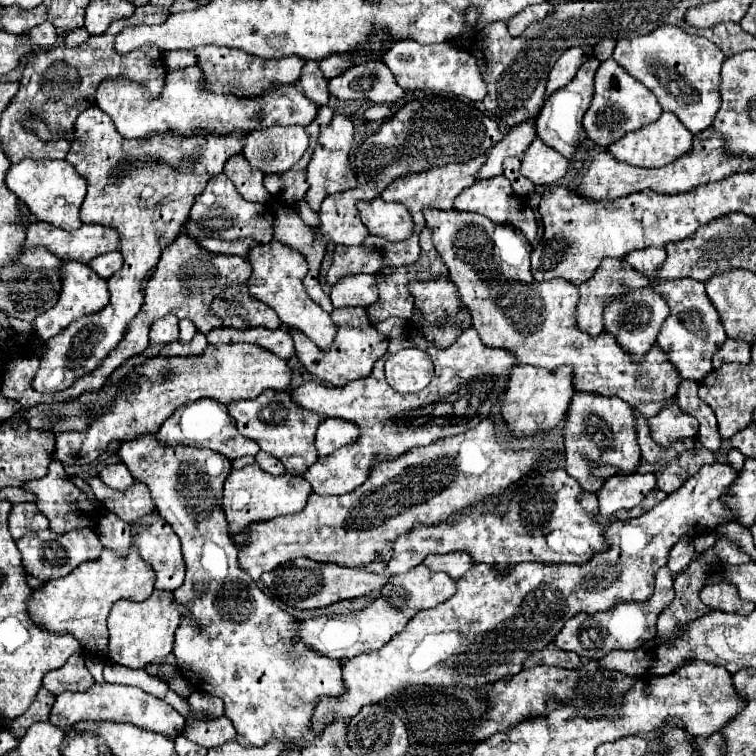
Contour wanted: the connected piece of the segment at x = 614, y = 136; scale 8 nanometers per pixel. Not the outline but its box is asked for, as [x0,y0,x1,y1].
[583,59,663,147]

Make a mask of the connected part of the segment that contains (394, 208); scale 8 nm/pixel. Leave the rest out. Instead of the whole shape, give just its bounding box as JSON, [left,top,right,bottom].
[357,197,413,241]

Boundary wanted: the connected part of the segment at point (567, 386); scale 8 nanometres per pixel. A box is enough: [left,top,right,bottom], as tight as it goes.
[501,365,575,437]

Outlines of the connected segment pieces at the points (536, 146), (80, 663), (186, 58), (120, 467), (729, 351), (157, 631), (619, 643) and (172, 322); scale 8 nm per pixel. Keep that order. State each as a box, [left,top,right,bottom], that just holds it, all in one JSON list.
[[519,137,569,185],[43,655,93,695],[165,51,197,71],[99,463,135,491],[713,339,751,369],[107,591,185,669],[553,567,673,659],[149,315,179,345]]

